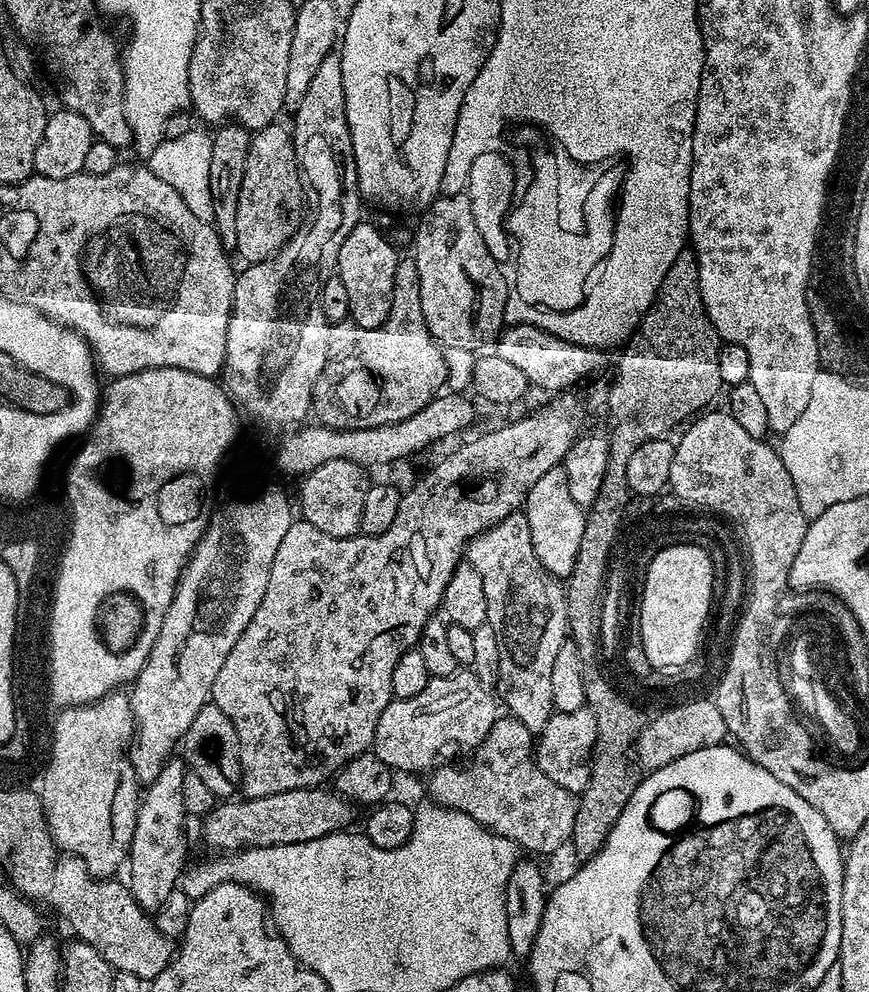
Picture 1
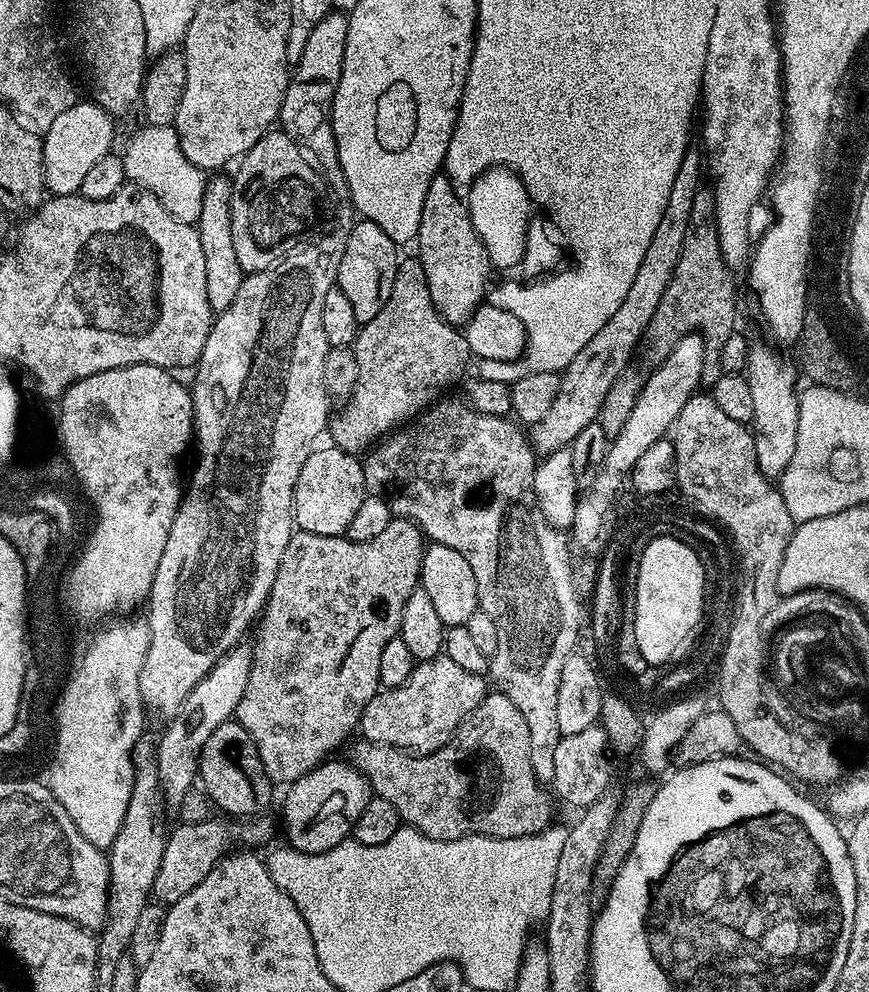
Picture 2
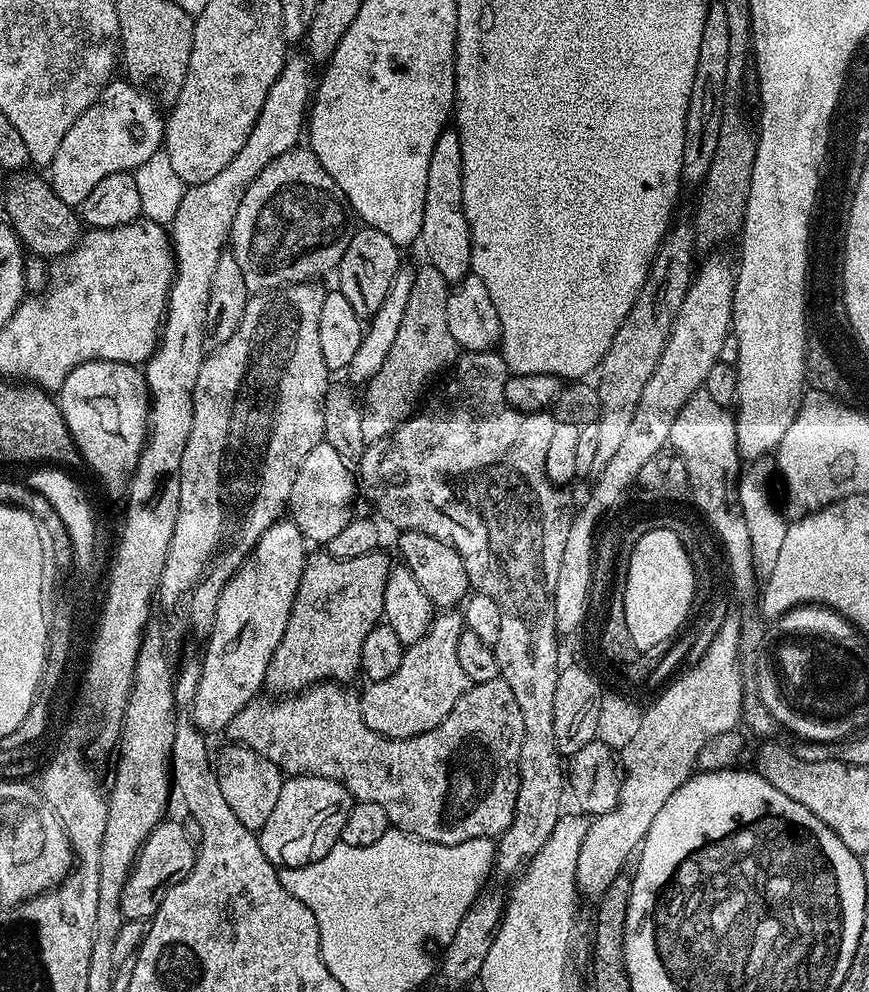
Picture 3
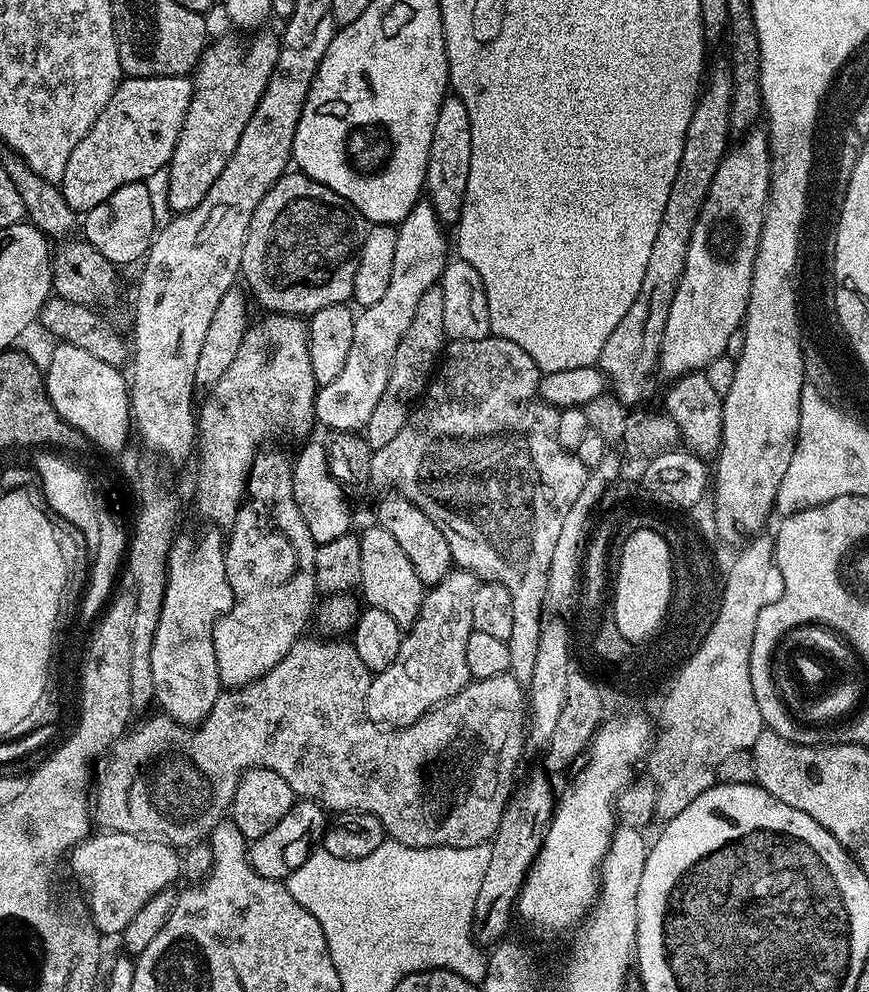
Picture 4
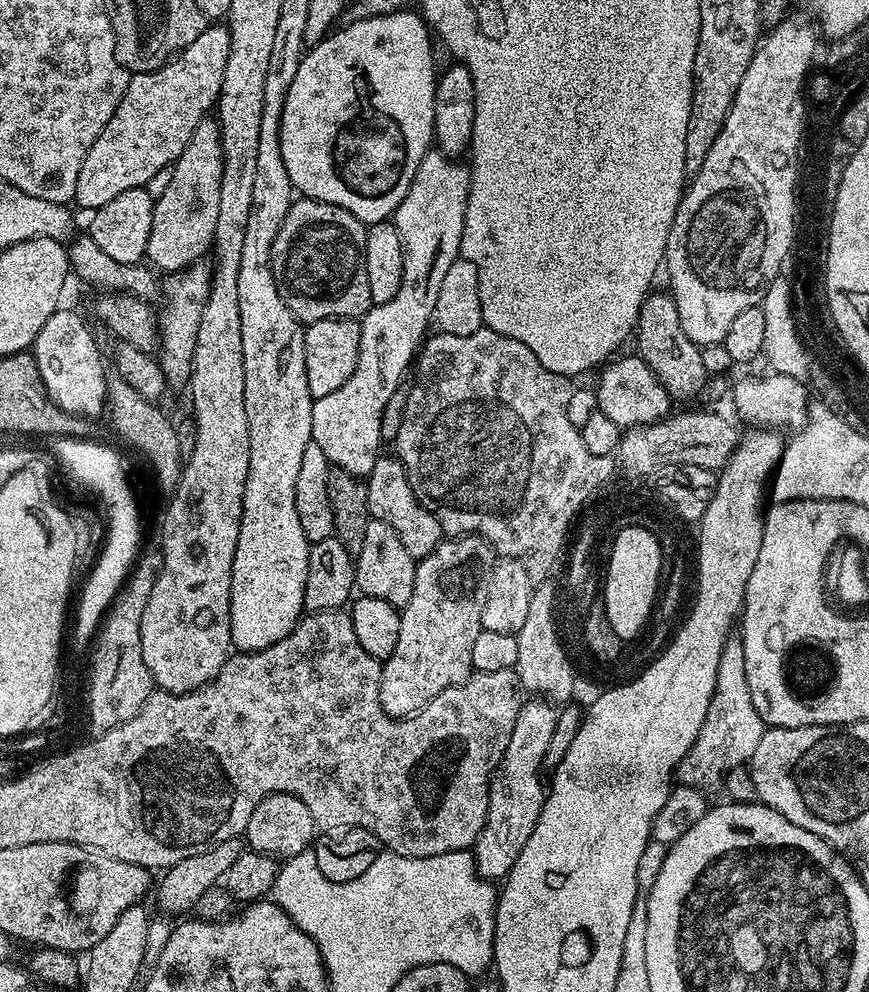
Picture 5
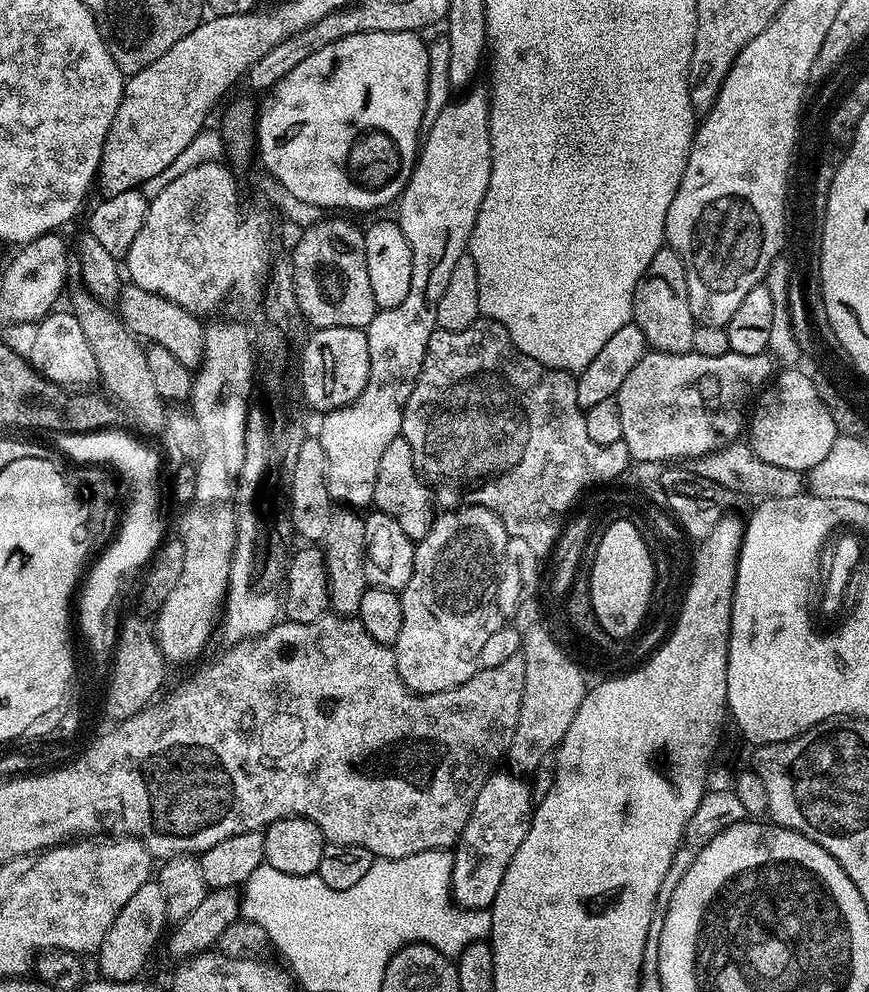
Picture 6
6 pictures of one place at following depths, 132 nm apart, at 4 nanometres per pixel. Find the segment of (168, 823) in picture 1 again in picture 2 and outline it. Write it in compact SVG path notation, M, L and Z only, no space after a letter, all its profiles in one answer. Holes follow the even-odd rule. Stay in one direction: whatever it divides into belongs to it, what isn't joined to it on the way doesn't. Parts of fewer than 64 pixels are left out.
M241 642L230 649L215 666L190 690L186 702L167 721L164 733L160 736L160 744L155 745L156 765L160 775L160 791L163 803L176 810L183 801L186 792L191 790L198 780L200 751L206 746L206 738L222 726L222 722L233 719L238 702L242 702L242 694L246 694L246 682L250 678L252 665L252 649Z

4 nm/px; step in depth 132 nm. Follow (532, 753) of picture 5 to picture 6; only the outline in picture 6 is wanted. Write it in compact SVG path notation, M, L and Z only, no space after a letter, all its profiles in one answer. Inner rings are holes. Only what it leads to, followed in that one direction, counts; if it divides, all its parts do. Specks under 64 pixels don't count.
M493 771L478 790L474 810L470 810L470 818L454 845L452 899L461 908L491 909L498 886L502 886L502 878L506 878L506 870L532 825L534 801L529 783L511 771L503 771Z

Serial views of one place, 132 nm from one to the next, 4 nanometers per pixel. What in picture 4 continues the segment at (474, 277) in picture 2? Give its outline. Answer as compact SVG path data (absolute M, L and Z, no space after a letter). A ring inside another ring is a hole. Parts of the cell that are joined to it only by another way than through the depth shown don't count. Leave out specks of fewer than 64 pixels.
M449 94L438 110L438 122L434 126L434 138L430 138L430 158L424 179L427 203L432 205L445 226L454 226L460 221L466 198L466 178L470 178L470 113L462 98Z

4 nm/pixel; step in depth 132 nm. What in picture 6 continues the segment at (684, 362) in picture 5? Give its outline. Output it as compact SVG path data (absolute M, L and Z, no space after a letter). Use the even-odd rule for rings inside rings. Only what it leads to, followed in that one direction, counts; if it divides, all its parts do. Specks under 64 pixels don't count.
M667 246L658 250L654 254L654 262L646 266L646 274L638 282L634 290L634 302L632 303L632 323L642 330L642 334L648 339L649 349L657 352L669 352L670 354L682 354L691 352L694 346L694 330L697 328L697 322L694 314L690 310L690 294L686 286L686 270L682 266L682 258L674 249Z

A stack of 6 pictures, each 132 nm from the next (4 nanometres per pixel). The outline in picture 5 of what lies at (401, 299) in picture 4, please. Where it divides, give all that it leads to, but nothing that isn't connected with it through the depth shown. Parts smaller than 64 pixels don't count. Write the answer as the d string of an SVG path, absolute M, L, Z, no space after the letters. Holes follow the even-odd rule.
M429 150L418 162L418 170L414 170L414 182L410 182L410 190L406 190L406 198L394 213L394 223L402 238L404 247L404 265L402 266L402 286L398 286L398 294L390 298L390 302L373 304L360 320L360 349L358 350L358 366L354 366L354 374L334 390L334 394L318 396L312 402L312 443L322 446L322 454L326 454L329 465L339 471L349 472L355 476L366 478L374 470L374 462L381 456L380 435L384 432L384 411L388 403L396 396L404 375L409 375L418 353L429 335L433 323L434 306L438 302L438 290L450 266L460 256L462 242L462 226L466 222L466 202L472 177L469 165L459 159L448 156L439 150Z

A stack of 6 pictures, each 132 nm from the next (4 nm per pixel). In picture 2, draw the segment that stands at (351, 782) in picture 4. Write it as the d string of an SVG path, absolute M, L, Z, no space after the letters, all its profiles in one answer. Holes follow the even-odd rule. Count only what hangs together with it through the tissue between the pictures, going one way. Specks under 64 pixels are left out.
M495 690L489 691L485 695L484 701L457 726L456 733L437 752L413 754L411 752L404 752L401 748L395 748L389 744L371 744L370 741L363 738L357 739L357 741L356 745L354 745L355 743L351 745L351 748L353 747L352 756L350 756L351 764L370 782L373 793L386 798L386 802L391 802L394 810L398 810L401 821L409 828L418 829L423 836L429 836L435 840L457 840L463 836L471 836L473 834L478 836L497 836L498 838L522 838L530 834L538 834L553 823L553 797L551 795L548 797L544 793L545 785L537 778L530 766L530 730L526 726L526 718L522 718L522 713L518 711L518 706L514 706L514 702L510 702L510 698L506 698L506 694Z

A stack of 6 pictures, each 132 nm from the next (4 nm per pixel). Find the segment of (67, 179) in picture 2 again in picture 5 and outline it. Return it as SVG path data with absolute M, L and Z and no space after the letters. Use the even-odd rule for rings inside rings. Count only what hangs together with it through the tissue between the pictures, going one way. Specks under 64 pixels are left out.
M216 22L158 70L129 75L118 110L110 114L110 122L102 126L102 134L94 138L94 146L78 170L75 203L87 210L101 208L122 190L145 187L158 170L171 168L178 154L186 150L190 134L198 130L198 122L215 109L229 54L230 34L223 23Z

